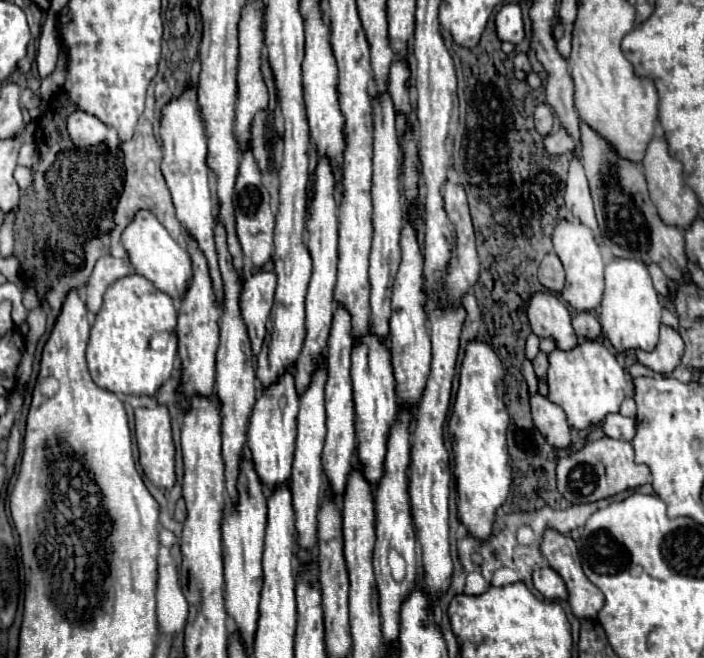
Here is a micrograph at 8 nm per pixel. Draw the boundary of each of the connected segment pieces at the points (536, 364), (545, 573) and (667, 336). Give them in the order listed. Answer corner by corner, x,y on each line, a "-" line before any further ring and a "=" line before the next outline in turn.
539,352
539,354
535,356
535,360
533,360
533,368
535,368
535,374
537,374
539,380
545,380
545,378
547,378
547,366
549,366
547,356
545,356
543,352
=
549,566
539,568
537,572
533,572
533,584
549,600
567,598
567,588
565,588
563,578
=
661,326
661,338
659,338
657,348
653,352
637,350
637,362
651,368
653,372
671,374
681,364
683,348
685,348
685,344
683,344
679,332
675,332
669,326

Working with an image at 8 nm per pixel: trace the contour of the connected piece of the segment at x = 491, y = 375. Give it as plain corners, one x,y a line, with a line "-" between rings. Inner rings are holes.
469,342
461,364
459,392
455,398
453,414
449,418
449,434
453,436
453,475
457,478
459,520
479,540
487,540
491,536
495,510
507,500
511,488
511,460
505,444
509,416
503,404
503,374
505,368
487,342

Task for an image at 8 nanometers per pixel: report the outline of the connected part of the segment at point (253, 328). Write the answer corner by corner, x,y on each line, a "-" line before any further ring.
255,272
249,280
243,284
241,294
241,316
247,324
247,332
251,338
251,348
255,354
259,354
263,338
265,338
265,322
273,306
273,294
277,286
275,272

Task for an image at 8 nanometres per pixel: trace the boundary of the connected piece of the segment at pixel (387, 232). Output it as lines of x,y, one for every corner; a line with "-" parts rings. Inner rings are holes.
389,94
373,100
375,112
375,140
373,140
373,244
369,254
369,282
371,282
371,332
387,342
389,336
389,316
391,316
391,290
395,282
395,274
401,262
399,238
403,230
403,206
401,206
401,190
399,190
399,142
395,130
395,108

